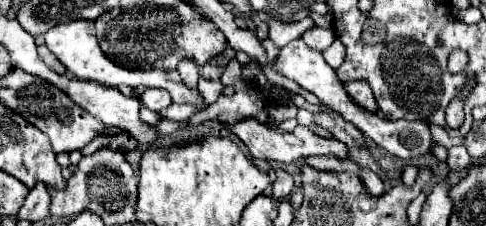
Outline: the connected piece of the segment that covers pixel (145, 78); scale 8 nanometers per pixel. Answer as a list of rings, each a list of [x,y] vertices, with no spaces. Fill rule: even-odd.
[[[78,19],[78,21],[70,21],[70,23],[62,23],[56,25],[54,29],[50,29],[46,35],[46,47],[58,57],[58,61],[62,61],[66,65],[66,69],[78,77],[78,79],[86,79],[86,81],[96,81],[102,85],[110,85],[110,87],[120,87],[120,85],[130,85],[130,87],[162,87],[168,89],[172,95],[174,103],[192,103],[198,105],[198,109],[202,111],[202,103],[204,97],[198,89],[188,89],[178,71],[150,71],[150,73],[142,73],[142,71],[130,71],[124,69],[120,65],[114,65],[100,49],[96,35],[94,35],[94,21],[86,21],[86,19]]]

